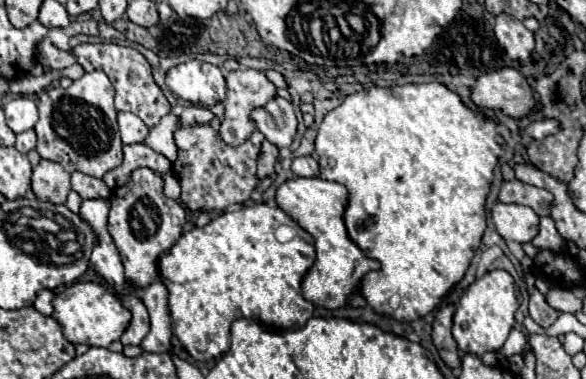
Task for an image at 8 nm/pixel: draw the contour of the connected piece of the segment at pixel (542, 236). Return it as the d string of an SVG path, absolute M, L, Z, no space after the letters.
M541 217L539 235L535 237L533 243L537 249L551 249L553 253L565 253L567 251L567 241L555 229L555 221L551 221L551 217Z

